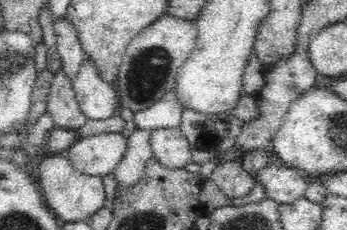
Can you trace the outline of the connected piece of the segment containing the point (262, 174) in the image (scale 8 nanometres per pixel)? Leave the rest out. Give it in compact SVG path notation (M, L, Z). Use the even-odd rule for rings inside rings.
M267 165L258 171L257 180L264 186L268 199L278 204L292 204L306 194L310 180L298 169Z

